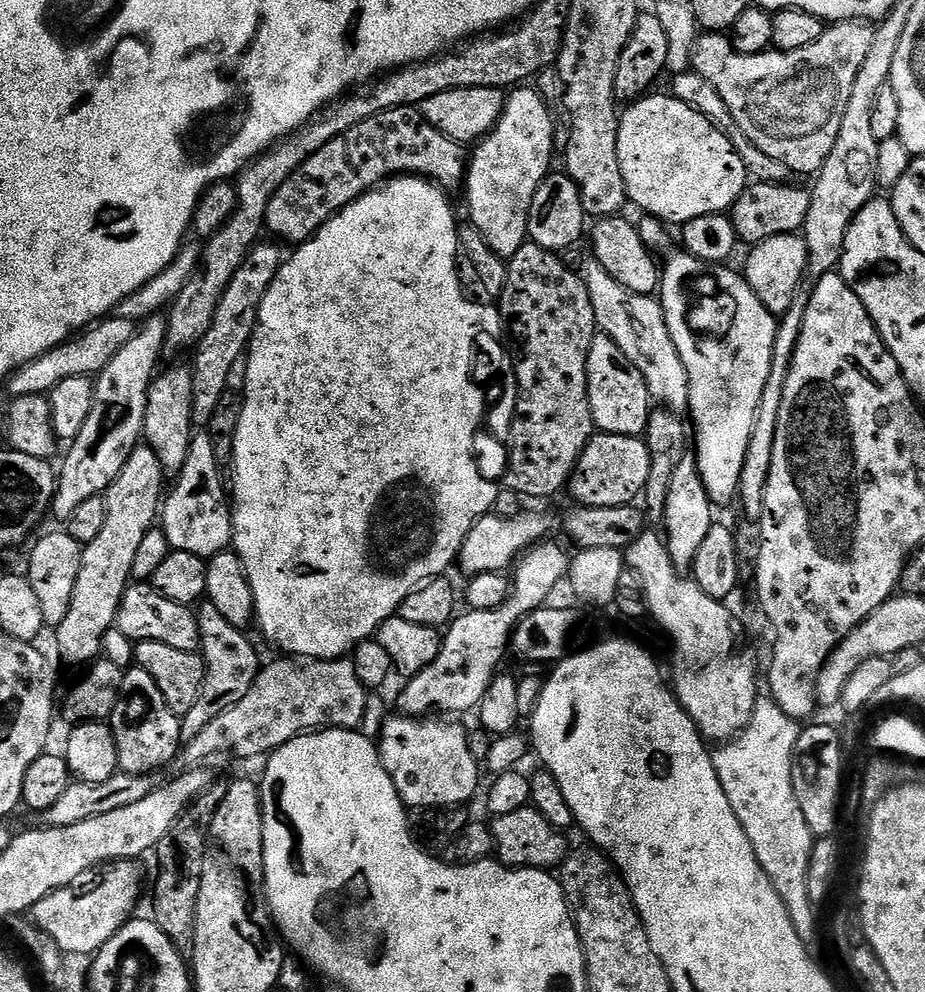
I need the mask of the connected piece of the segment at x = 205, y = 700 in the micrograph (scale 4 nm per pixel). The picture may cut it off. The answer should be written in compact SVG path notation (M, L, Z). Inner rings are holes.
M207 602L199 605L196 612L198 618L198 630L200 631L199 651L204 658L204 677L202 678L202 690L198 690L198 699L186 715L180 717L180 738L184 744L194 742L222 710L230 710L234 702L246 698L254 678L262 667L262 659L256 653L254 645L248 641L248 632L230 626L226 618L218 611L218 606Z

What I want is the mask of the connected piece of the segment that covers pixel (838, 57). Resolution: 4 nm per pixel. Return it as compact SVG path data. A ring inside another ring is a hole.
M858 20L833 23L831 26L825 27L822 38L818 38L818 42L810 42L810 46L802 46L802 50L790 50L789 52L769 50L758 54L742 54L737 52L727 35L719 32L704 32L696 41L692 54L691 71L702 74L702 78L706 78L706 82L710 82L710 86L714 86L714 90L718 90L718 94L722 94L722 102L726 102L726 106L730 106L730 114L734 118L734 122L740 127L742 134L746 134L746 138L750 138L750 142L754 142L754 146L758 146L758 150L762 150L762 154L770 154L770 158L778 158L778 162L786 162L786 166L790 166L790 170L794 174L800 174L800 172L815 174L826 162L830 150L834 150L834 138L838 138L838 130L842 126L842 114L846 114L846 102L850 102L850 90L854 90L854 77L858 74L863 60L866 59L867 52L870 51L870 42L874 42L873 25Z

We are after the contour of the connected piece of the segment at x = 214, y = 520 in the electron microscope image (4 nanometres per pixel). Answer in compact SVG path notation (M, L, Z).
M197 431L186 466L175 477L176 485L171 485L162 504L162 527L171 551L211 558L232 548L232 506L225 477L223 480L220 475L222 469L214 454L214 442L210 442L207 431Z

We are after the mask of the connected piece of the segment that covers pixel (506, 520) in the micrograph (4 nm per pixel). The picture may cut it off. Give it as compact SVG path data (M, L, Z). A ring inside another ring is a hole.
M524 510L519 514L481 516L460 548L458 568L461 568L468 578L487 572L503 573L511 569L532 545L541 543L549 535L547 532L548 520L540 512Z

